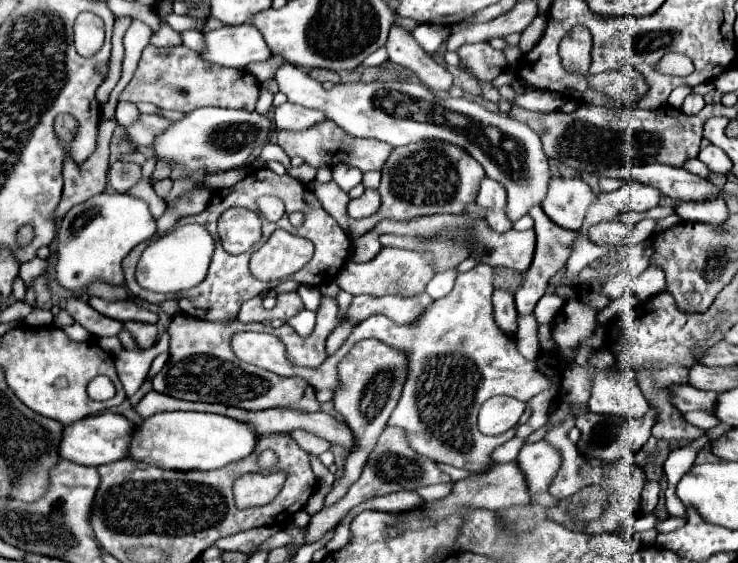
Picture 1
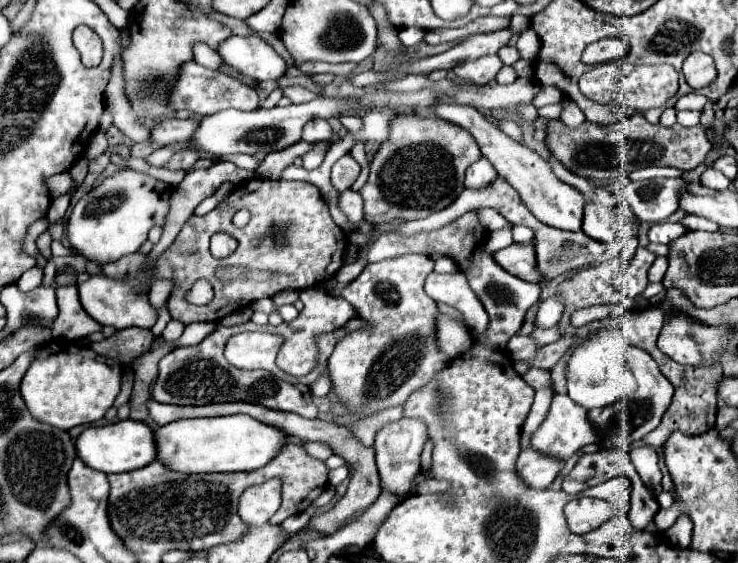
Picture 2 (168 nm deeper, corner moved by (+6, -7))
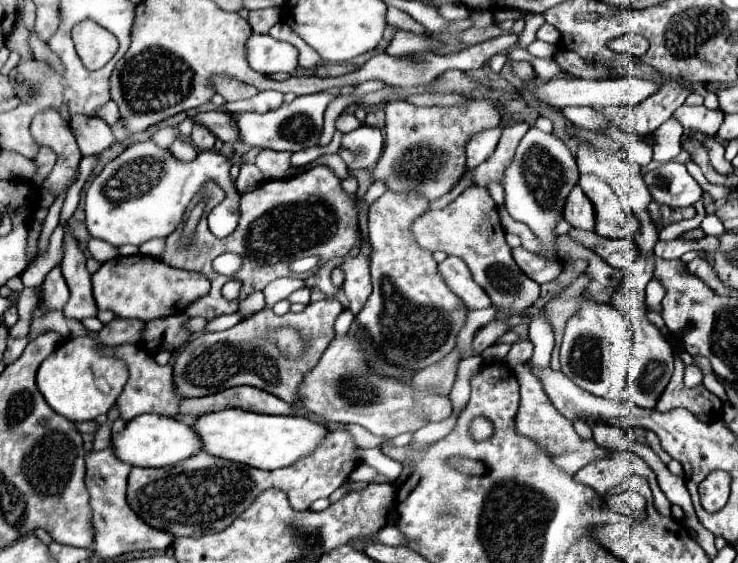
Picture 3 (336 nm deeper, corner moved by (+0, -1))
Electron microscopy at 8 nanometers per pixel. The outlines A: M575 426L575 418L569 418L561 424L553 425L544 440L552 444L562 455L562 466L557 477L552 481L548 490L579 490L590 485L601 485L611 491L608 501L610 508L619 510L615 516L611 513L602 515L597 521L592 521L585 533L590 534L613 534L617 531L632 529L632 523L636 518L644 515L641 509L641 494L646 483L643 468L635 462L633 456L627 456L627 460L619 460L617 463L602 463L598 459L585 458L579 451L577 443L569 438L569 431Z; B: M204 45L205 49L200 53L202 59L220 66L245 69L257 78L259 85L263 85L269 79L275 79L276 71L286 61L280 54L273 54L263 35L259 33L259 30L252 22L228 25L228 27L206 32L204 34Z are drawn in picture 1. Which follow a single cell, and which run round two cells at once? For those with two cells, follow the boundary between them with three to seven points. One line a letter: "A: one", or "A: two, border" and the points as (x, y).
A: one
B: two, border (273, 55), (263, 61), (253, 61), (245, 68)

